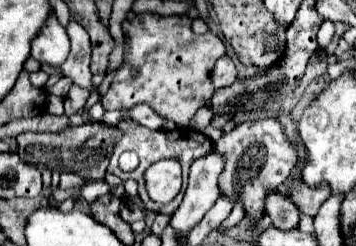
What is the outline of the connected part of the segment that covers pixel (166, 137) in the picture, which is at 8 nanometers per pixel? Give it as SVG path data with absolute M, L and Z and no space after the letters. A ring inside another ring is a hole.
M129 118L121 120L121 122L117 124L117 128L121 130L123 138L121 138L121 140L117 142L117 146L115 146L115 152L113 152L111 160L109 160L109 168L107 168L107 172L119 176L121 180L129 180L129 178L137 180L137 182L139 182L139 198L141 198L143 206L145 206L147 210L157 212L157 214L167 214L167 216L171 216L171 214L177 210L177 206L181 204L181 200L183 200L188 185L191 162L197 160L197 158L201 158L201 156L205 156L205 154L209 154L209 152L213 150L213 142L211 142L211 138L205 136L203 132L193 130L193 128L185 128L185 130L181 130L181 128L175 128L175 130L149 130L149 128L141 126L141 124L135 122L135 120L129 120ZM125 150L133 150L133 152L137 152L139 158L141 158L141 164L139 164L139 168L137 168L135 172L121 172L119 166L117 166L119 156L121 156ZM161 158L175 158L175 160L181 162L182 167L183 184L181 191L175 196L175 200L169 202L169 204L157 204L157 202L153 202L153 200L147 196L145 180L143 180L143 172L145 172L153 162L157 162L157 160L161 160Z

